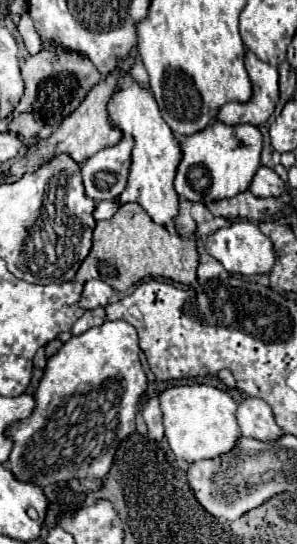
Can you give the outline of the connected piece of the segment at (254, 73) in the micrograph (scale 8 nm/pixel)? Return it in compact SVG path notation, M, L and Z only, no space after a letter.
M246 52L246 70L254 86L252 100L246 104L228 102L218 110L214 120L228 126L238 124L260 126L274 112L274 106L278 102L278 70L256 58L252 52Z

